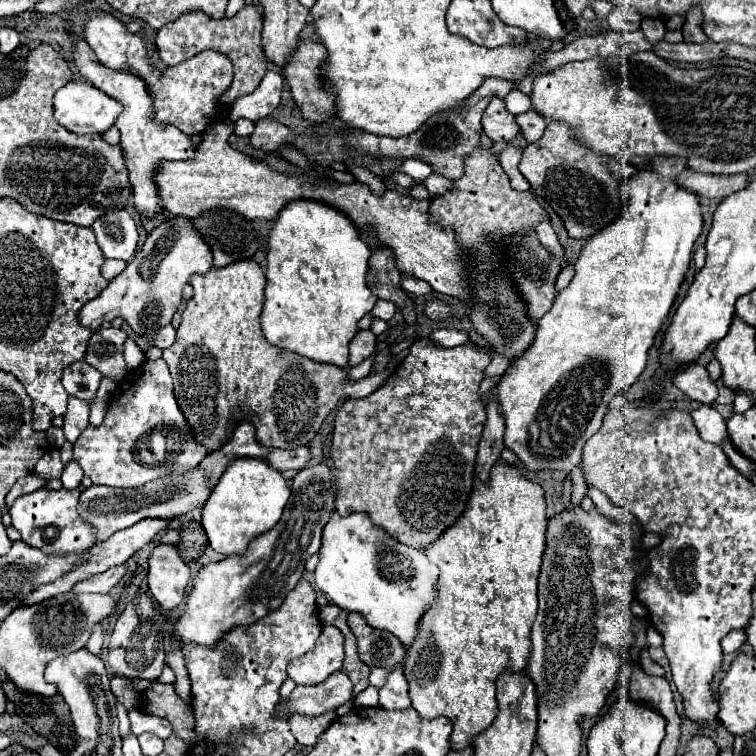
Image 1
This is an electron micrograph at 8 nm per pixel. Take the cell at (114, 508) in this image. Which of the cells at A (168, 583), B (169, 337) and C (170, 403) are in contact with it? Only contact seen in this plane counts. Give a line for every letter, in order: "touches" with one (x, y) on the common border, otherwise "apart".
A: apart
B: apart
C: touches (147, 483)

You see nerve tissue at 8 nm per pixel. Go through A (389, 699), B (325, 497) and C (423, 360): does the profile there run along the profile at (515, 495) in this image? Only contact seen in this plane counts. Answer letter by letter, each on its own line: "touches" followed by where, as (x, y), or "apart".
A: touches (408, 684)
B: apart
C: touches (456, 518)

